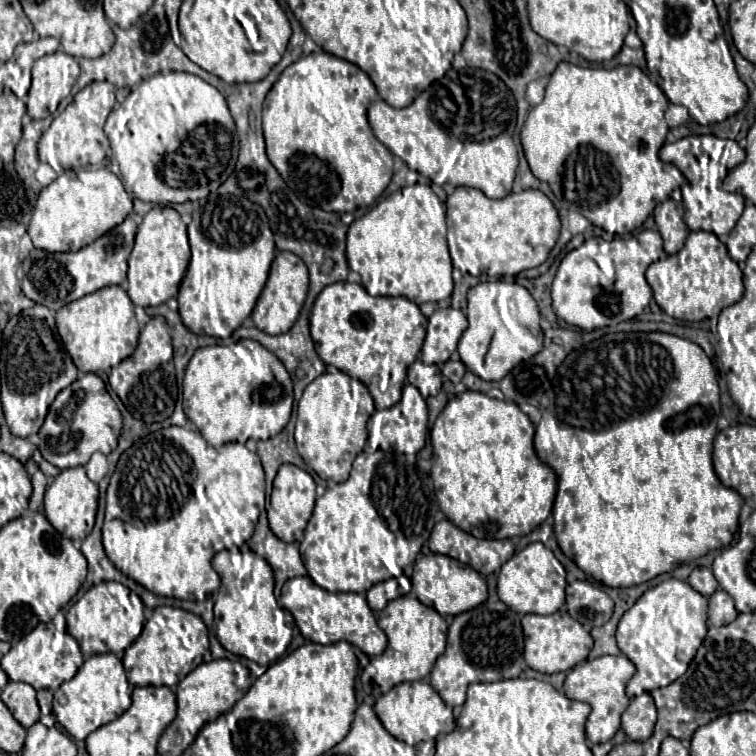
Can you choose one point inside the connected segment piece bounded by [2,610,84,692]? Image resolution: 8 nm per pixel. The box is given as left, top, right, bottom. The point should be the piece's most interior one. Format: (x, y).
(48, 656)

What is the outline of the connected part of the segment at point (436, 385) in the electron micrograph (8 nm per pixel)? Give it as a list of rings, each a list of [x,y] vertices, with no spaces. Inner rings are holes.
[[[418,358],[408,368],[408,382],[416,386],[424,398],[436,396],[442,388],[442,372],[438,366],[428,366]]]

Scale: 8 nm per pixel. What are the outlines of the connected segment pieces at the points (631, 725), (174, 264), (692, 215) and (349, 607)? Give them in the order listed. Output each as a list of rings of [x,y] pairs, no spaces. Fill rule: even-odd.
[[[648,692],[630,700],[630,706],[622,714],[622,730],[632,742],[644,742],[652,736],[656,724],[656,706]]]
[[[154,206],[136,232],[136,244],[128,258],[128,296],[136,306],[158,306],[178,294],[178,286],[190,262],[186,224],[168,206]]]
[[[714,135],[686,136],[682,140],[676,140],[674,144],[664,144],[660,148],[660,160],[674,164],[686,178],[682,184],[684,222],[710,218],[712,232],[722,242],[726,240],[728,232],[734,228],[734,224],[738,222],[738,218],[742,216],[742,210],[744,210],[744,196],[742,194],[732,194],[732,192],[722,190],[722,181],[733,169],[726,166],[728,156],[730,156],[728,140]]]
[[[308,576],[290,578],[282,586],[280,606],[286,608],[300,628],[302,636],[316,642],[316,644],[334,644],[338,640],[346,640],[358,646],[368,656],[378,656],[386,648],[386,634],[376,624],[372,610],[362,594],[346,592],[346,594],[332,594],[312,582]]]

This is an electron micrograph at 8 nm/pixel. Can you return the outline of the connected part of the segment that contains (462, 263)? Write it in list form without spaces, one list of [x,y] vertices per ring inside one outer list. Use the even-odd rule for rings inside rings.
[[[458,186],[445,205],[450,256],[453,267],[463,274],[514,276],[546,262],[558,240],[558,212],[550,198],[540,190],[524,190],[520,194],[508,194],[502,200],[490,200],[476,188]]]

